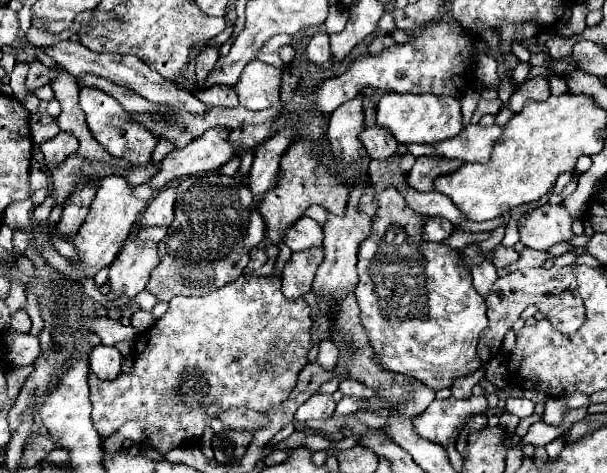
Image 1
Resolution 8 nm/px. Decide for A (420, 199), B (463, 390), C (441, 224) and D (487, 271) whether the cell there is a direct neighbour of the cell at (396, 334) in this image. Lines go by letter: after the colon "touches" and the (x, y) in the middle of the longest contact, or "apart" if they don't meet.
A: touches (411, 206)
B: touches (464, 376)
C: touches (424, 238)
D: touches (474, 286)

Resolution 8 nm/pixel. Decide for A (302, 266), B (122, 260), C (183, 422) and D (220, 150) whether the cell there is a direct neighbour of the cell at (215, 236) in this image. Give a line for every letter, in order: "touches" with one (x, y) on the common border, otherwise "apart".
A: apart
B: touches (154, 267)
C: touches (209, 291)
D: touches (197, 174)

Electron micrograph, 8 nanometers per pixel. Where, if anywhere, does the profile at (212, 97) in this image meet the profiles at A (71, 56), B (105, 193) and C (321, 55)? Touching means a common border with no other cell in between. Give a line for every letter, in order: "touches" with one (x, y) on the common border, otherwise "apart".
A: touches (200, 100)
B: apart
C: apart

